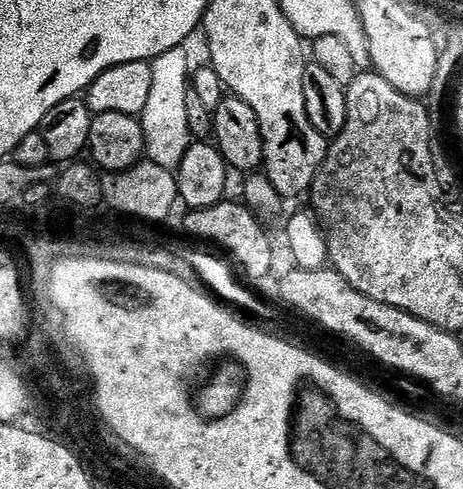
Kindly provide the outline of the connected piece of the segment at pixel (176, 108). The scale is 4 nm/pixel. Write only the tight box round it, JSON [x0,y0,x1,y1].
[139,46,195,172]

